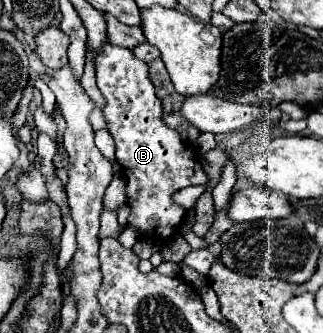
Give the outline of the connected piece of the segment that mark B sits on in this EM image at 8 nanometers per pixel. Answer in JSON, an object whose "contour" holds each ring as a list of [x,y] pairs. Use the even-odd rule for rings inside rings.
{"contour":[[[104,42],[104,50],[96,56],[96,82],[106,98],[104,112],[108,130],[114,136],[116,158],[128,182],[126,194],[132,210],[128,224],[142,230],[140,236],[144,238],[166,240],[184,218],[184,210],[172,202],[172,194],[186,186],[205,185],[208,178],[180,134],[164,124],[162,106],[156,98],[146,62],[140,62],[128,48]]]}

